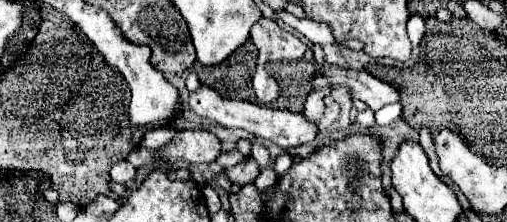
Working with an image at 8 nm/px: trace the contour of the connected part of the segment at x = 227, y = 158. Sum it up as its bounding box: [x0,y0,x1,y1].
[216,149,246,169]

